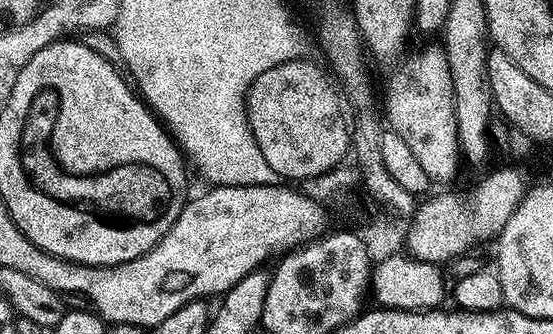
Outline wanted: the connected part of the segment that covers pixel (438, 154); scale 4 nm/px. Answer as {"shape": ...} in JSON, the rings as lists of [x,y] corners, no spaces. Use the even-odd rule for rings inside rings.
{"shape":[[[438,44],[401,58],[388,71],[383,89],[381,85],[381,109],[390,132],[405,139],[433,183],[454,179],[461,162],[455,95],[447,55]]]}

